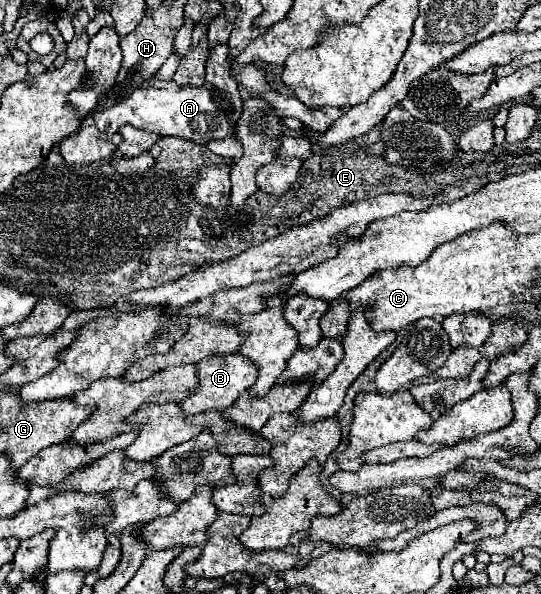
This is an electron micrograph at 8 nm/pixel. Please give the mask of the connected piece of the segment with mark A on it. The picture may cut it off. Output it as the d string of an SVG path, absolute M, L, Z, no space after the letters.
M151 78L133 92L121 94L113 106L103 106L101 110L93 110L93 122L103 134L109 136L113 136L121 126L129 124L161 136L181 136L197 144L207 144L209 140L231 136L231 126L227 122L227 116L217 108L211 92L213 90L207 84L191 88Z

